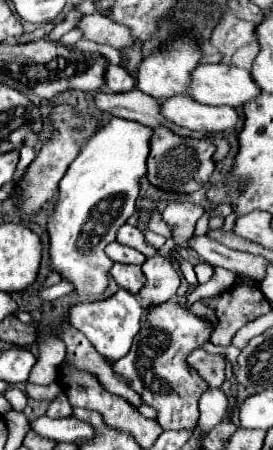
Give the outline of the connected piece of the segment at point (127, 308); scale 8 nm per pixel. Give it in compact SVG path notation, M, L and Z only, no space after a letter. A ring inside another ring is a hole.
M120 288L110 298L74 304L70 308L70 324L74 328L78 328L80 332L84 332L86 338L96 346L96 350L100 354L104 354L110 364L114 364L116 360L120 360L122 356L128 354L128 350L132 346L132 340L134 340L134 336L140 330L140 322L138 320L142 320L142 314L144 314L144 310L142 310L138 298L134 298L130 292Z

